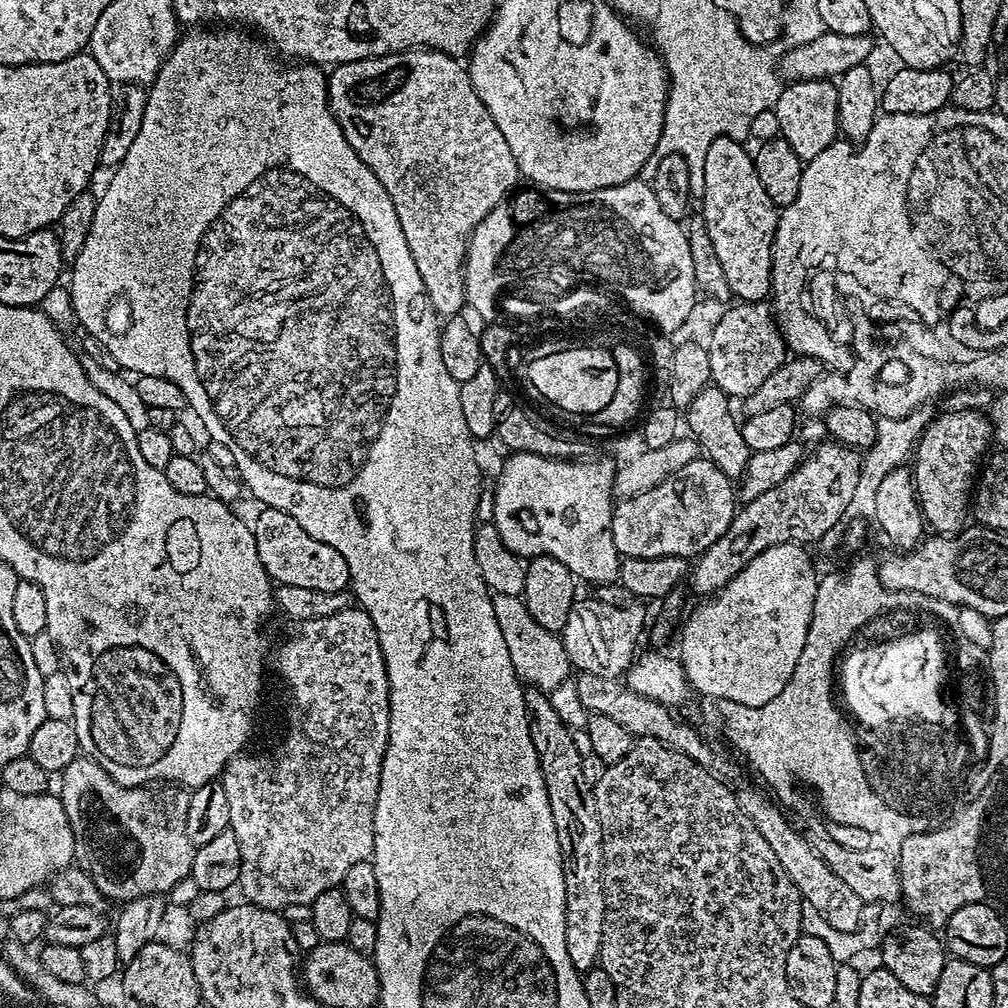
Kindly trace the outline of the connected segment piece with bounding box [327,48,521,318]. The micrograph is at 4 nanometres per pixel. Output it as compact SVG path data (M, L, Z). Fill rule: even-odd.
M408 48L404 52L395 52L385 56L371 56L365 60L355 60L335 65L327 73L328 106L331 108L338 126L342 126L342 134L350 146L354 146L354 154L370 166L370 170L382 182L386 194L390 194L390 202L394 202L394 210L398 214L398 222L402 222L402 234L406 234L406 246L410 246L410 254L414 254L414 266L418 266L418 274L422 274L424 292L430 298L436 315L451 318L463 313L466 308L464 294L464 259L468 253L468 243L480 222L517 187L516 180L521 179L518 162L514 162L514 154L510 154L510 146L498 130L498 122L490 118L490 110L478 98L478 90L474 90L467 67L457 57L448 56L445 52L437 52L434 48Z

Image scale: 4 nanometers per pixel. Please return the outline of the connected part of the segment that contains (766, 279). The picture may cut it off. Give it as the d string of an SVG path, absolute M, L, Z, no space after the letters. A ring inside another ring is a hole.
M719 136L710 142L702 177L702 215L733 297L740 302L760 302L769 295L772 286L772 243L778 208L761 185L753 153L744 147L741 141L729 136Z

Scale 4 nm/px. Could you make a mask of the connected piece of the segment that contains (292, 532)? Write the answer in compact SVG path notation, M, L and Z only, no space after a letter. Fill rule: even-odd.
M267 506L259 509L256 524L251 525L252 533L258 546L258 558L266 570L266 574L277 585L303 586L306 590L326 590L327 592L343 592L350 584L350 570L346 566L346 558L334 550L334 546L326 546L326 542L318 542L318 538L310 538L290 514L277 508Z

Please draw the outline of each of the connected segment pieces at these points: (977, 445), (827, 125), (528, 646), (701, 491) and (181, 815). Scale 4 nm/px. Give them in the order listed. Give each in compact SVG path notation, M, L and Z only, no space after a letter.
M974 410L939 413L924 429L914 450L916 464L912 466L912 473L921 512L933 531L941 535L955 535L965 527L964 518L970 510L972 489L993 438L990 418Z
M831 79L796 80L785 83L781 87L780 97L774 109L776 124L780 127L778 132L803 162L818 158L822 150L836 143L838 139L837 102L838 90Z
M495 593L492 605L494 618L498 618L498 626L502 629L502 638L506 638L506 650L510 650L510 662L514 662L516 675L525 685L539 688L541 692L555 693L555 688L567 678L568 672L570 673L563 639L557 633L538 626L538 622L530 618L530 610L526 610L520 596Z
M697 458L686 462L670 478L658 482L658 486L637 496L625 496L613 507L614 546L621 557L699 558L726 534L737 511L738 492L733 481L712 460Z
M83 754L59 773L58 780L58 795L74 834L75 863L109 901L127 902L143 896L167 894L174 882L182 882L182 878L191 876L196 849L186 835L186 810L190 810L190 795L187 791L177 791L172 786L127 788L114 782L114 778L110 778L110 774L106 774L98 762Z

